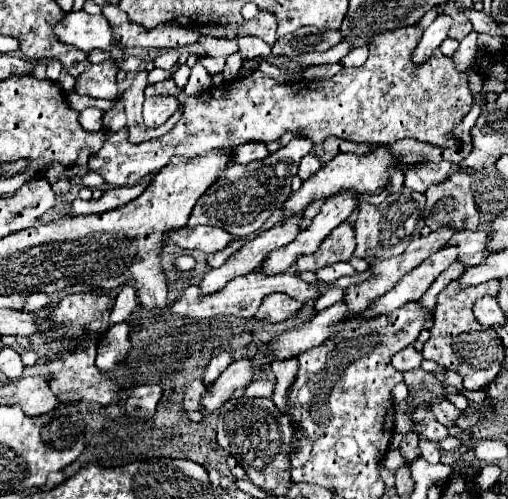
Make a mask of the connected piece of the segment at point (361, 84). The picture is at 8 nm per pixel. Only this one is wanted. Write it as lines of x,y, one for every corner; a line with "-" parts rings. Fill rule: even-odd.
402,27
394,31
384,31
372,37
370,41
370,55
368,61
354,69
342,69
338,75
322,81
296,81
280,85
272,77
266,77
262,71
246,71
240,73
232,81
224,81
216,87
210,87
198,95
184,95
176,87
172,79
166,79
162,83
150,85
150,93
154,95
170,95
178,99
178,105
182,107
182,117
174,125
172,131
168,131
160,139
152,139
140,145
132,145
126,139
126,129
110,135
102,149
88,159
88,171
98,173
108,185
114,187
130,187
140,183
146,175
158,172
168,165
172,157
196,157
206,155
208,151
232,151
238,145
244,143
270,143
278,141
286,131
292,135
300,135
310,139
312,143
324,143
328,137
338,137
352,143
366,143
366,145
392,145
398,139
412,137
420,143
436,145
436,147
452,147
456,141
448,135
470,111
472,107
472,93
468,89
468,75
458,73
454,67
454,61
444,57
440,49
432,53
432,57
416,67
410,61
412,51
416,49
420,41
420,27

